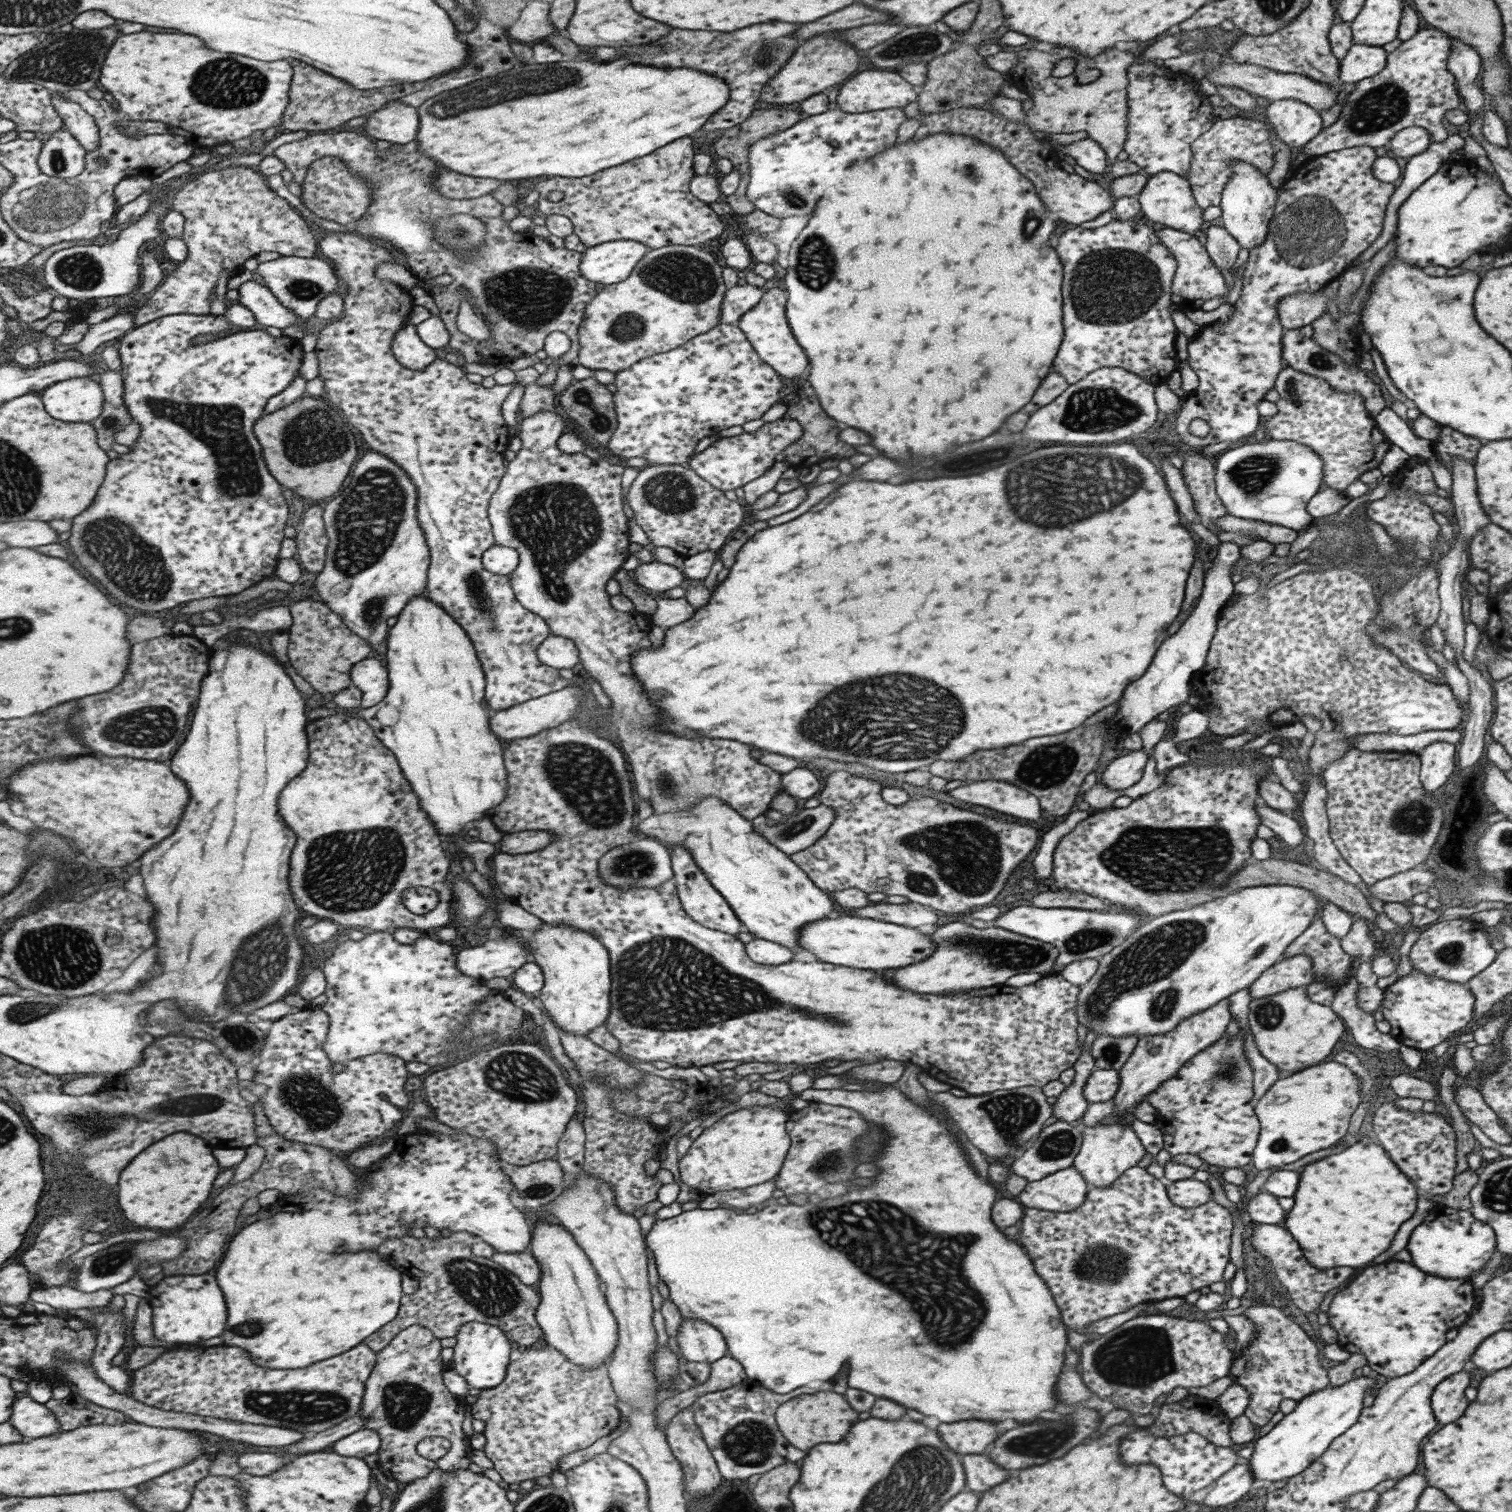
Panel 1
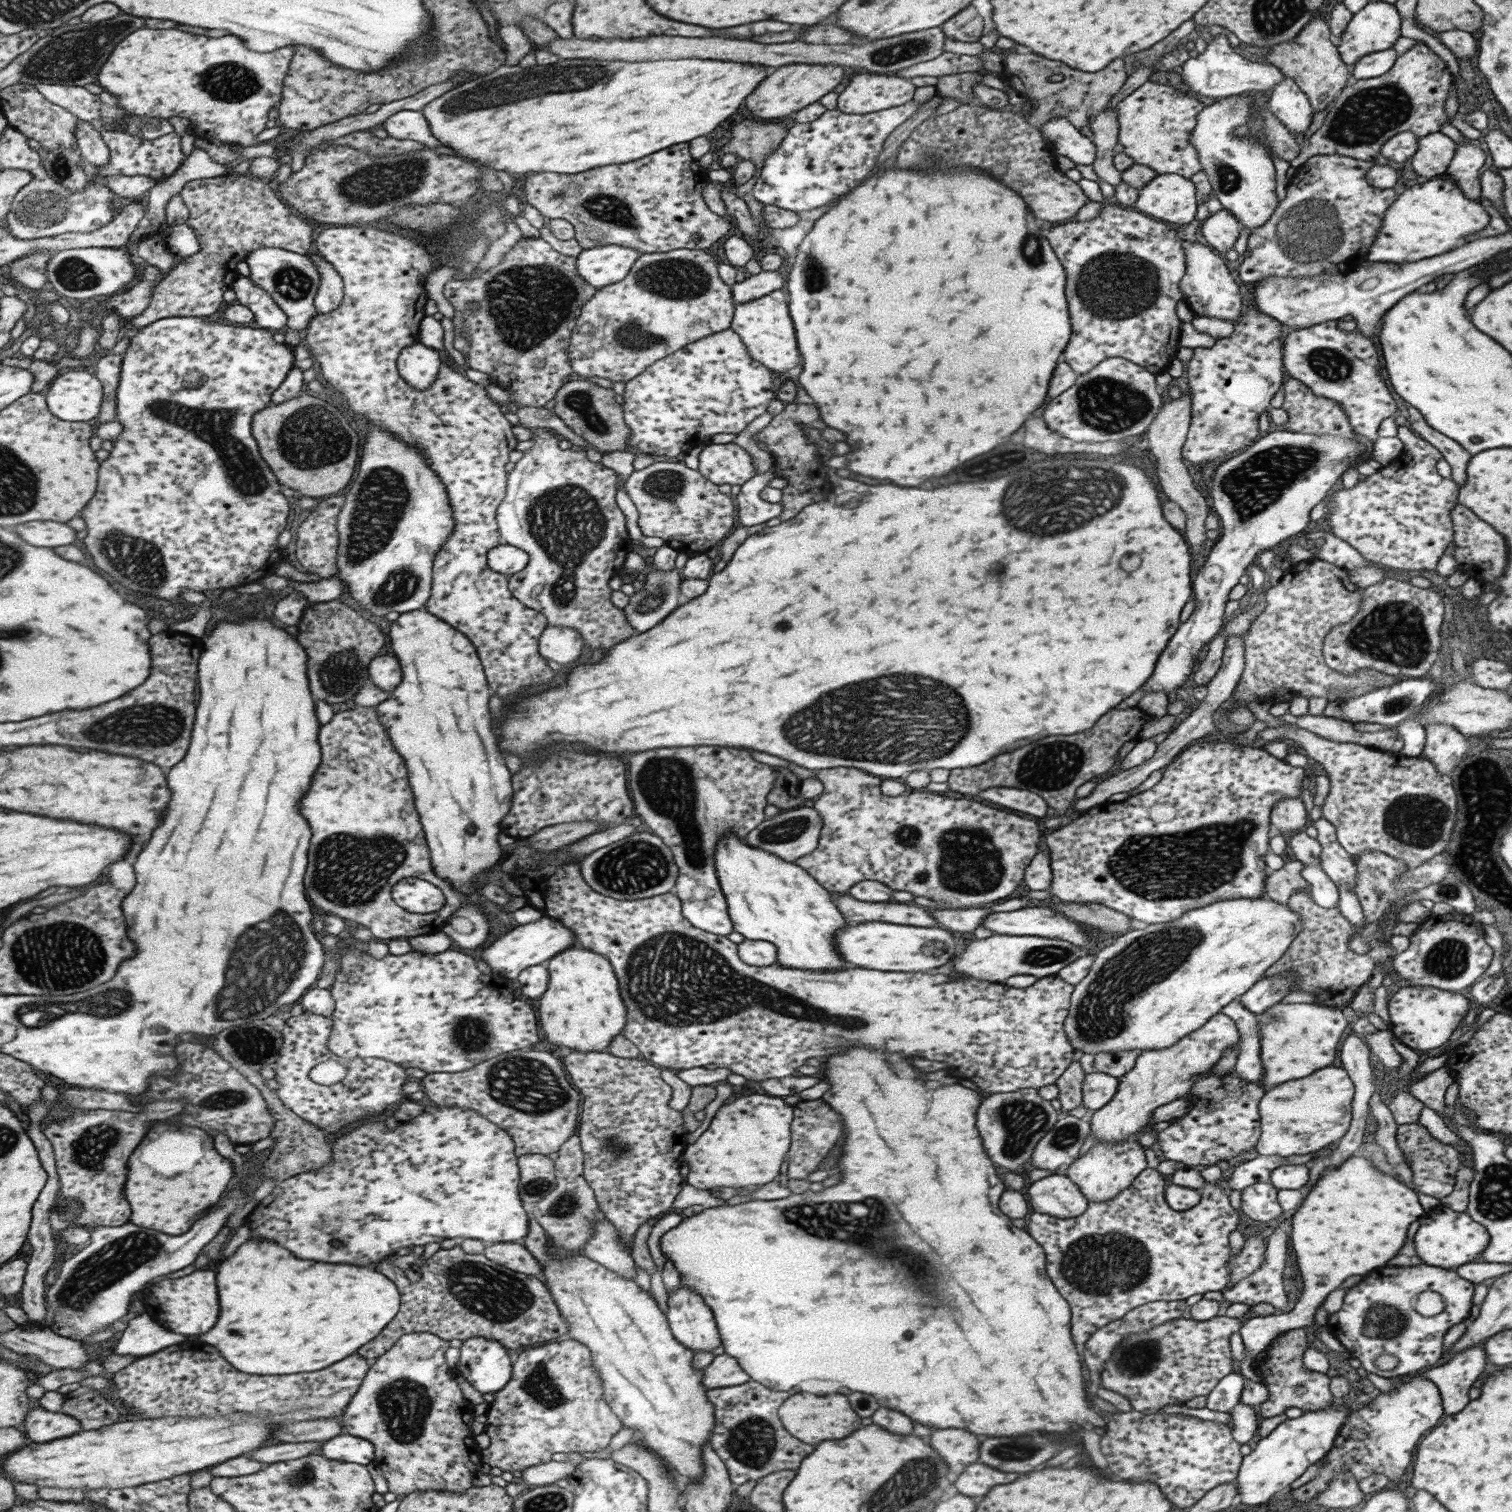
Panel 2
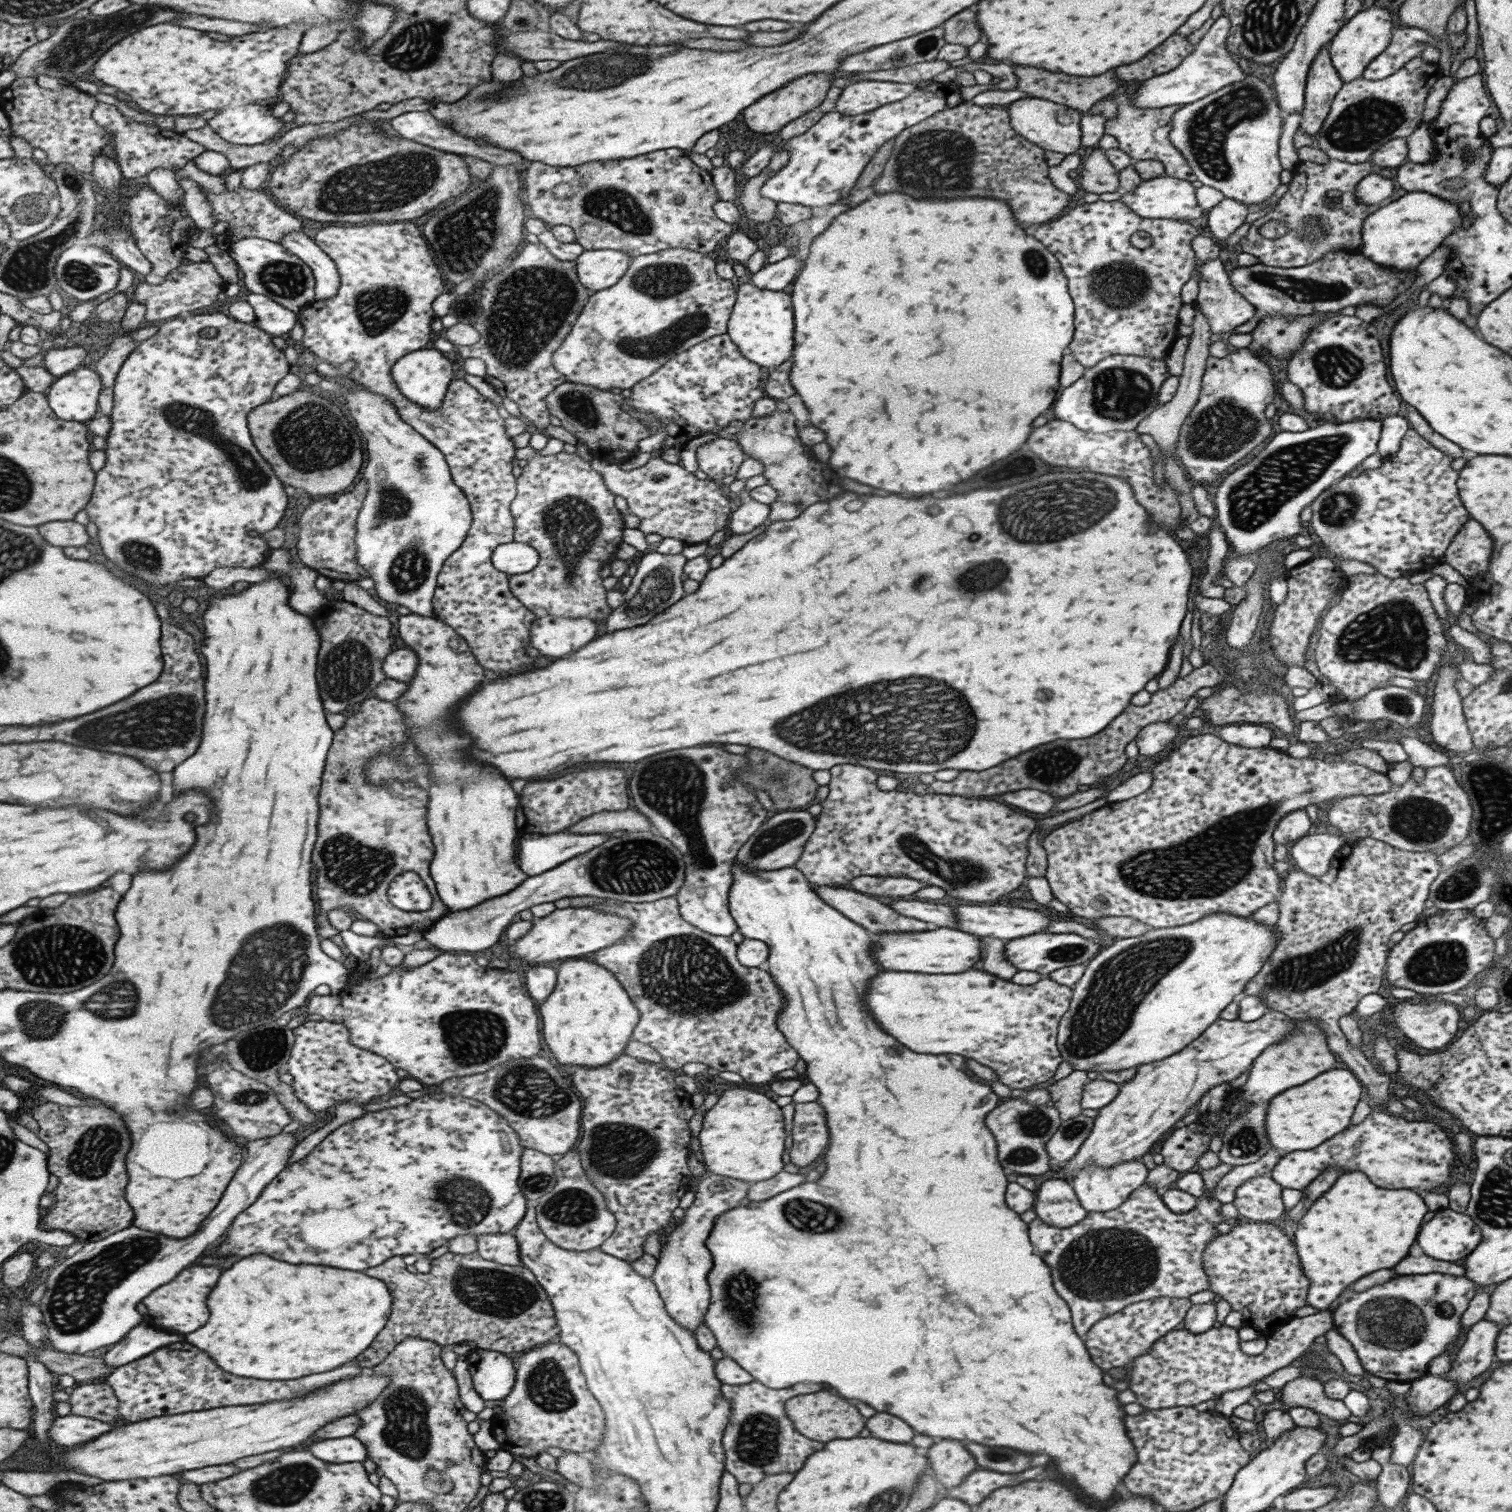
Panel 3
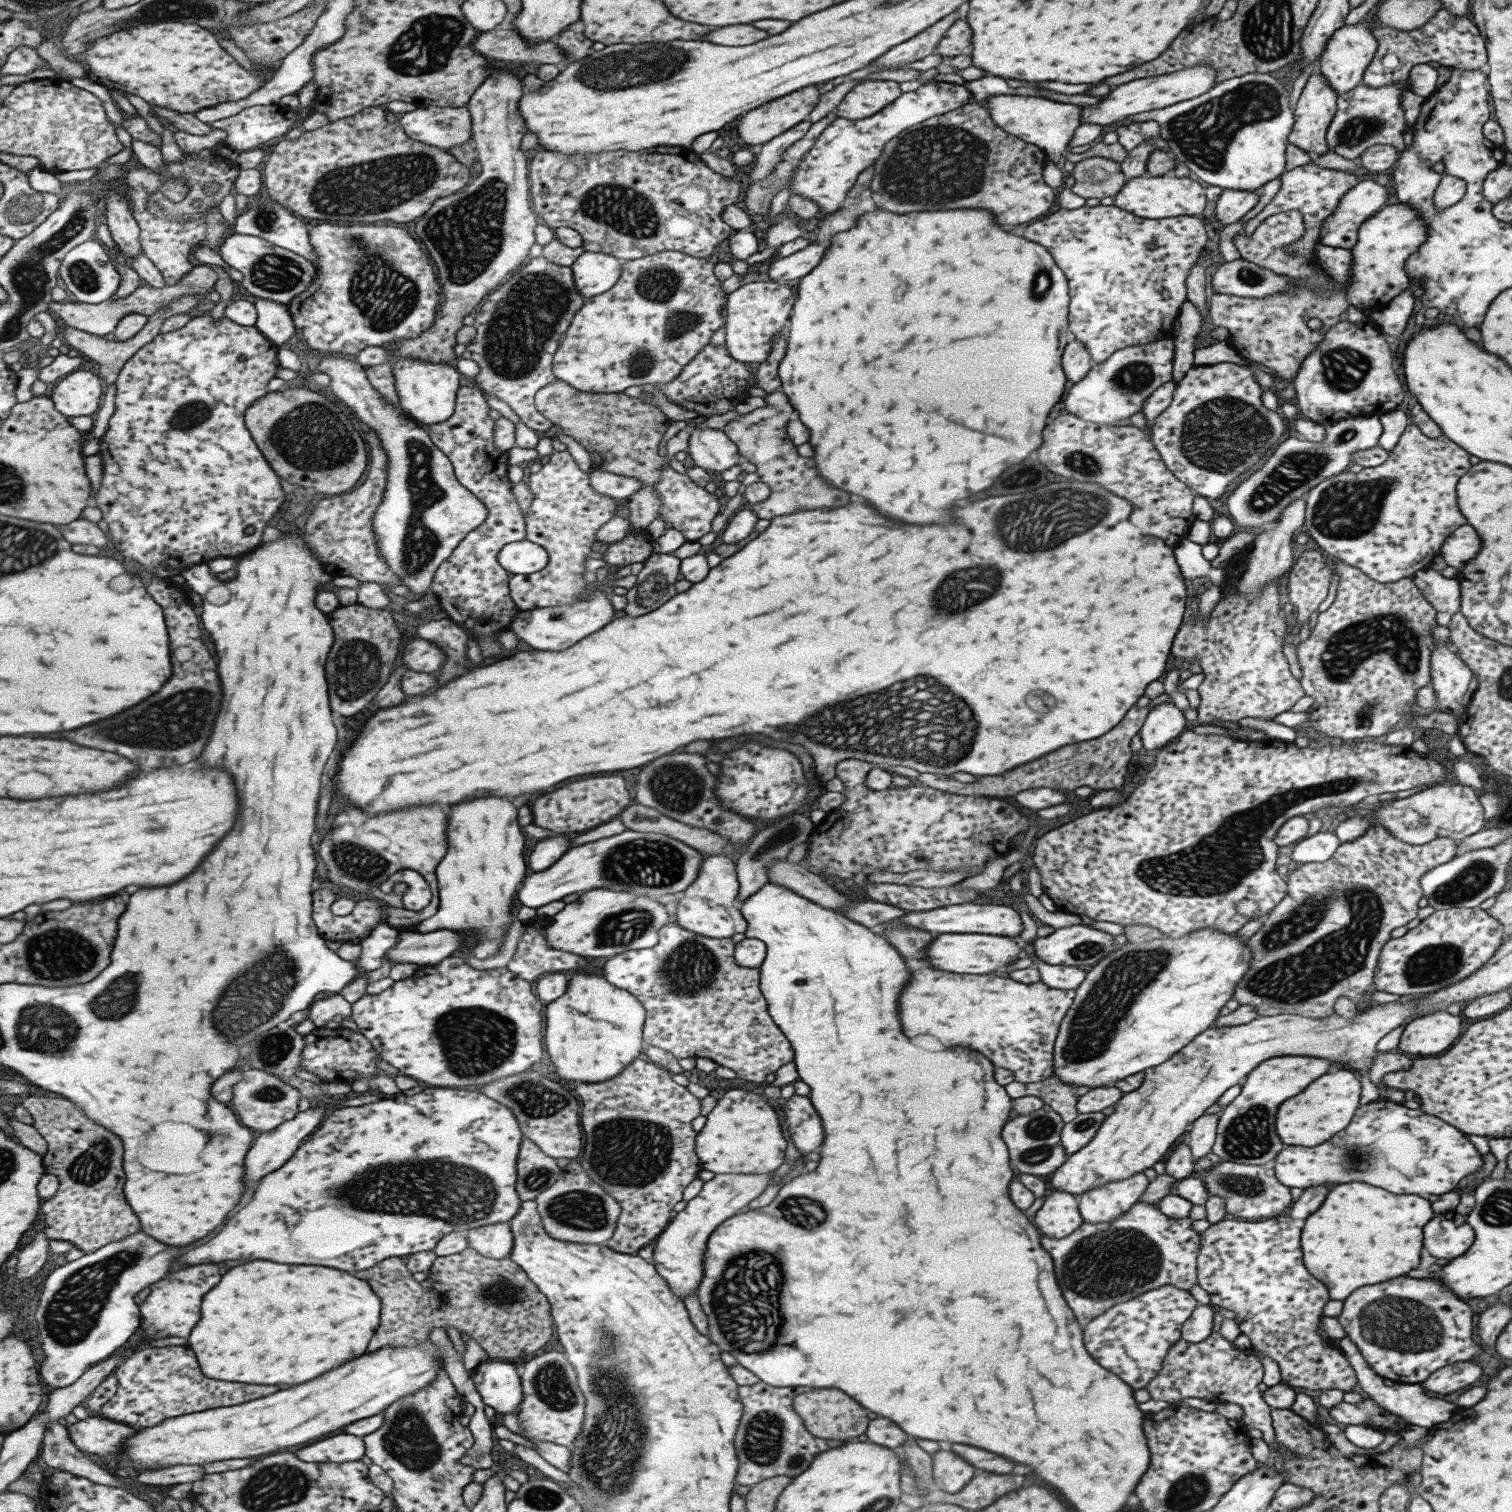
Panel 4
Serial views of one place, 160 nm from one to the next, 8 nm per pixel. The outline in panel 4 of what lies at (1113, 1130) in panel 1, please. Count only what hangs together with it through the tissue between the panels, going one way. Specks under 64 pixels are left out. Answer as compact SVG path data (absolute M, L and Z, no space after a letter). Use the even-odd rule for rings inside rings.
M1137 1173L1083 1192L1077 1197L1080 1218L1093 1224L1117 1220L1140 1200L1147 1184L1145 1175Z

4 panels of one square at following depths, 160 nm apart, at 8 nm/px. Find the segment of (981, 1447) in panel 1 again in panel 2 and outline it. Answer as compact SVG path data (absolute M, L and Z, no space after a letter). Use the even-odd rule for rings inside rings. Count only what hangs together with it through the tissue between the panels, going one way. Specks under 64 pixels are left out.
M935 1430L929 1436L929 1445L948 1468L948 1478L953 1481L965 1465L978 1460L977 1436L963 1430Z

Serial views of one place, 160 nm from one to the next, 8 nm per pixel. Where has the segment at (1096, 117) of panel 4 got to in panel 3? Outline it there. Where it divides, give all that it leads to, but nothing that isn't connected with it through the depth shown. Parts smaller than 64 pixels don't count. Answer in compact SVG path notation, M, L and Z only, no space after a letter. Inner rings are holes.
M1220 16L1194 46L1193 51L1174 69L1141 81L1141 85L1125 97L1131 97L1137 108L1180 106L1195 102L1228 84L1243 80L1246 77L1243 69L1226 49L1225 41L1229 29L1230 22Z

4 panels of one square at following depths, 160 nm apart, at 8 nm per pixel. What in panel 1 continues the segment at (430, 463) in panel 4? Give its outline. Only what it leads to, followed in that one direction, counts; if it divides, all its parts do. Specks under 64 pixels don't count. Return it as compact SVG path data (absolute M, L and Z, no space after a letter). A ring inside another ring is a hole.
M370 449L357 461L349 486L340 490L325 506L325 528L330 540L328 558L323 571L317 574L314 588L321 601L343 617L345 624L377 648L390 633L387 620L398 617L416 596L427 593L428 570L432 551L427 532L419 519L419 488L412 477L383 452Z

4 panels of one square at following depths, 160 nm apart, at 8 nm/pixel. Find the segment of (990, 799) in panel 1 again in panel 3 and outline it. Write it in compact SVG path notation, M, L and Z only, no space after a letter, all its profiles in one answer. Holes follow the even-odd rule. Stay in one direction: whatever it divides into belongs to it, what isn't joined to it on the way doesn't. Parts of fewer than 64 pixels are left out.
M1016 790L1013 792L1004 792L994 796L997 800L1005 805L1015 806L1025 812L1035 814L1045 814L1054 808L1054 797L1046 792L1038 790Z

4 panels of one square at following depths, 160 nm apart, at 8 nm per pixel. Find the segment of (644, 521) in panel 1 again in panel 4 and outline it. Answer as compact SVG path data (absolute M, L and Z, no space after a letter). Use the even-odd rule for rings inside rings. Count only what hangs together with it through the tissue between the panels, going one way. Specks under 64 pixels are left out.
M667 465L660 470L657 482L652 490L657 492L660 502L656 510L656 516L669 524L669 528L678 530L686 541L697 541L703 534L710 531L711 520L717 516L722 508L722 500L718 500L714 494L709 494L703 487L695 485L686 473L680 474ZM592 469L588 475L590 485L597 494L609 496L615 500L627 502L633 492L642 488L639 479L613 474L612 472Z

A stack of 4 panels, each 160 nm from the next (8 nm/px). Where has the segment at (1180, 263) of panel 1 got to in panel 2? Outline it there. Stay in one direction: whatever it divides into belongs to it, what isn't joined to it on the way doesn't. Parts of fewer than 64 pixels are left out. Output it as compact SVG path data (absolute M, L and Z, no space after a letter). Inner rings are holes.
M1181 241L1181 249L1185 253L1184 275L1180 278L1179 290L1182 300L1195 315L1208 316L1234 322L1241 314L1241 295L1239 286L1235 284L1233 276L1227 271L1223 258L1209 250L1201 243Z

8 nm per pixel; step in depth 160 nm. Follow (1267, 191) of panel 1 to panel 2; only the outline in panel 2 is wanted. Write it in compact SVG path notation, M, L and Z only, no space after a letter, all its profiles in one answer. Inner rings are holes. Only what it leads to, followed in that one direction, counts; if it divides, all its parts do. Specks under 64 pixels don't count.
M1243 92L1225 98L1217 98L1215 103L1204 106L1197 113L1196 123L1190 136L1190 143L1197 151L1201 171L1207 175L1213 195L1221 203L1222 209L1232 214L1237 219L1237 223L1245 226L1245 229L1249 231L1266 223L1278 203L1275 199L1275 171L1271 162L1272 157L1258 133L1258 123L1251 114L1253 107L1253 98L1243 95ZM1247 124L1252 125L1252 132L1248 136L1240 138L1233 133L1235 128L1241 125L1247 126Z

